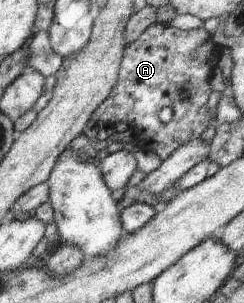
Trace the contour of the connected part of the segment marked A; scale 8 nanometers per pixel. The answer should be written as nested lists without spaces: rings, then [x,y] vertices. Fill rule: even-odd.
[[[179,22],[153,24],[137,41],[131,42],[126,47],[125,57],[122,59],[120,67],[118,85],[111,92],[111,97],[98,107],[91,120],[98,126],[106,125],[108,127],[125,122],[130,129],[142,131],[147,139],[147,145],[156,145],[151,149],[162,161],[165,161],[179,147],[199,139],[207,131],[207,127],[215,125],[215,122],[209,117],[207,103],[213,93],[211,77],[217,68],[216,63],[220,50],[225,43],[227,42],[222,37],[221,24],[213,33],[203,27],[184,28]],[[165,107],[171,107],[173,110],[173,118],[167,123],[163,123],[159,119],[159,113]]]

